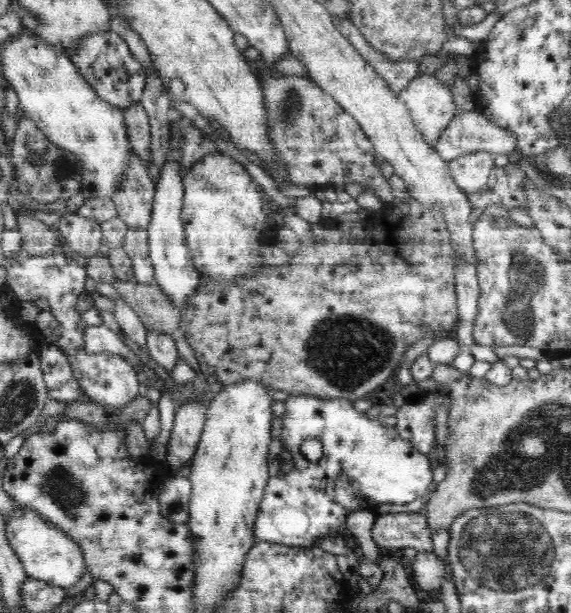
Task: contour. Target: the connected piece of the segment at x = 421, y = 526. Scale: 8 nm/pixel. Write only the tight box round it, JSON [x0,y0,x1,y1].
[371,511,434,553]

